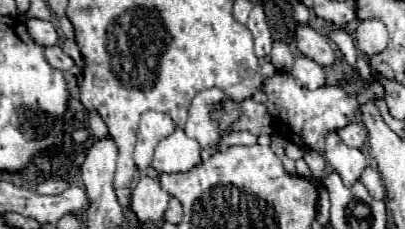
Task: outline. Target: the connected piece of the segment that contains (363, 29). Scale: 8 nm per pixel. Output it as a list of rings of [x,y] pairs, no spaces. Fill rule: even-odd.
[[[362,20],[356,28],[356,40],[366,56],[376,56],[388,46],[388,30],[380,20]]]

